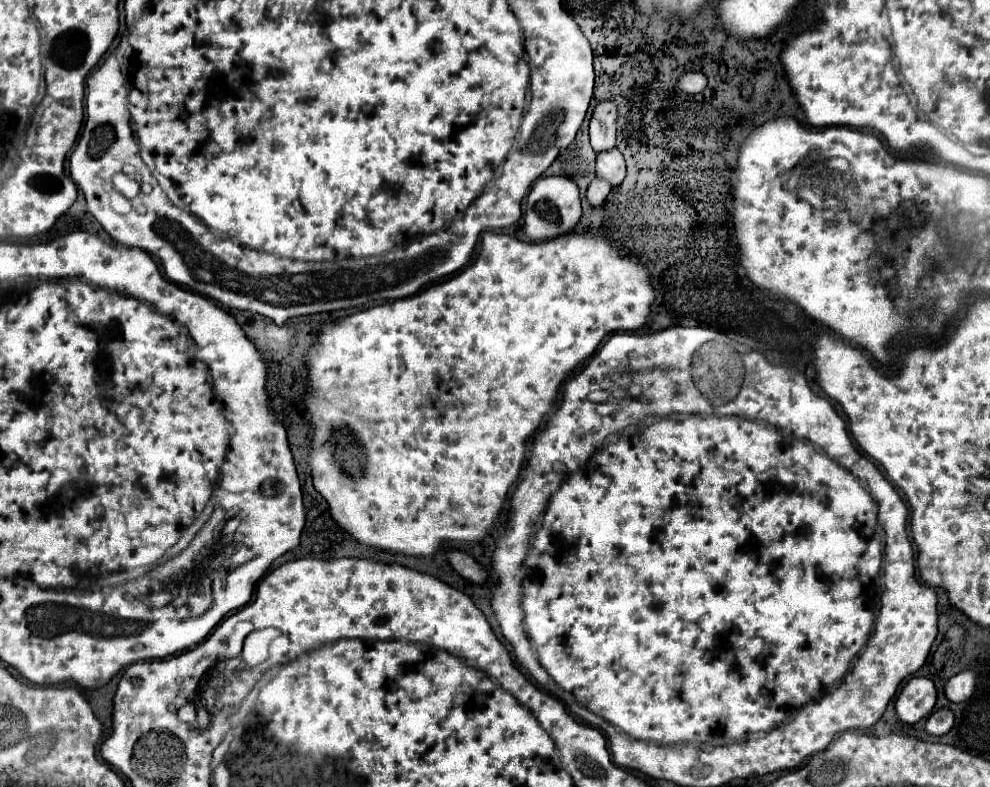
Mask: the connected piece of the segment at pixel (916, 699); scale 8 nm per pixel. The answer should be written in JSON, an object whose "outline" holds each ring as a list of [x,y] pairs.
{"outline":[[[912,678],[904,684],[896,700],[896,714],[904,724],[916,724],[928,716],[936,704],[936,688],[928,678]]]}

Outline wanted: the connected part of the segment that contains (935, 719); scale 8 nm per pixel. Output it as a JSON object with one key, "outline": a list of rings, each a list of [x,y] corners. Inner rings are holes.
{"outline":[[[944,708],[938,712],[932,712],[930,718],[926,720],[926,732],[932,736],[944,736],[950,732],[952,726],[954,726],[954,714]]]}

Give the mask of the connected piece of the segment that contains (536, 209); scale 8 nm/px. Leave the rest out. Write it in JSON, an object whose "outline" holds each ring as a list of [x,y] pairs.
{"outline":[[[546,176],[536,180],[528,194],[528,206],[526,206],[526,218],[524,218],[524,230],[526,236],[532,242],[542,242],[548,238],[558,238],[566,232],[570,232],[582,216],[582,206],[580,206],[580,192],[578,186],[564,176]]]}

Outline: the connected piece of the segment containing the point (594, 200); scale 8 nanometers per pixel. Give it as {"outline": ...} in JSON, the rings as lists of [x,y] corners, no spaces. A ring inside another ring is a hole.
{"outline":[[[594,180],[594,182],[588,186],[586,200],[590,202],[590,206],[598,208],[598,206],[602,206],[602,204],[604,204],[606,196],[610,194],[610,190],[612,190],[612,186],[610,186],[610,184],[604,184],[602,180]]]}

